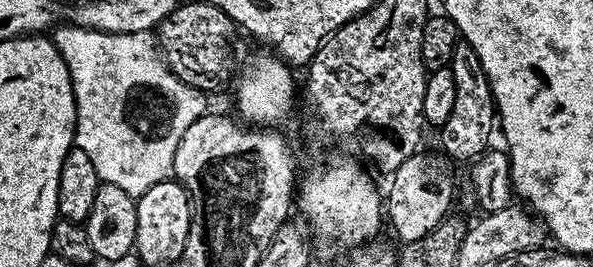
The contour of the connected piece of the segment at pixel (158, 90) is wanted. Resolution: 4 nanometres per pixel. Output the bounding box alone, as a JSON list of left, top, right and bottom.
[52,25,207,195]

